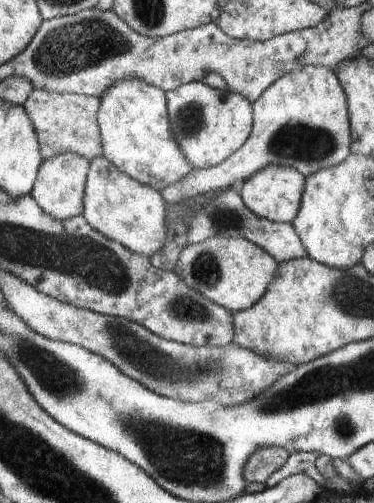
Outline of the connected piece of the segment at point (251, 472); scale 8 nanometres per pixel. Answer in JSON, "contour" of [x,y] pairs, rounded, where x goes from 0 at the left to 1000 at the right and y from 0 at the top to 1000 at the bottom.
{"contour":[[[701,889],[666,911],[650,946],[660,958],[706,960],[770,918],[770,907],[775,899],[762,891]]]}

